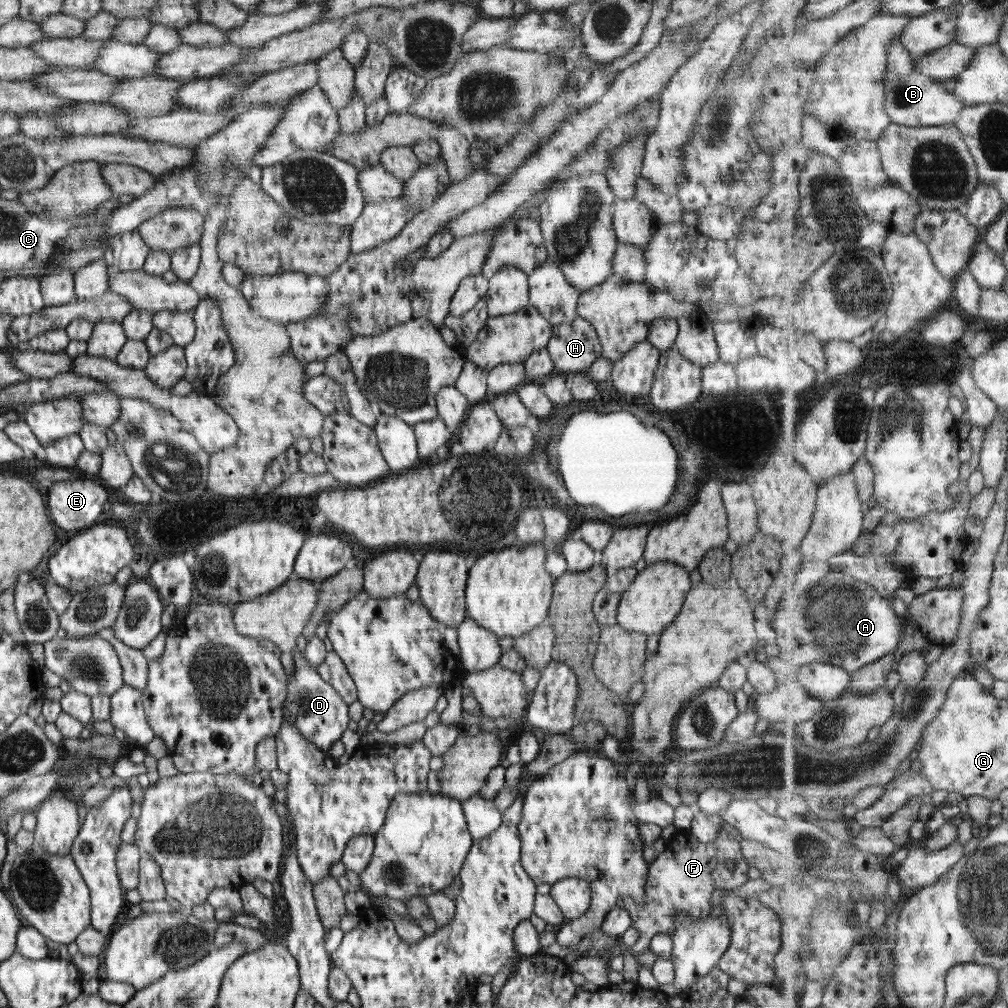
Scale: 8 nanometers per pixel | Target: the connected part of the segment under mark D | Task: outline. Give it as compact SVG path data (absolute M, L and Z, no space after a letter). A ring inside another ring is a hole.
M297 648L293 652L293 659L295 672L287 676L286 700L282 701L283 724L295 724L303 738L315 744L321 752L327 753L330 746L340 740L344 730L348 728L349 705Z

